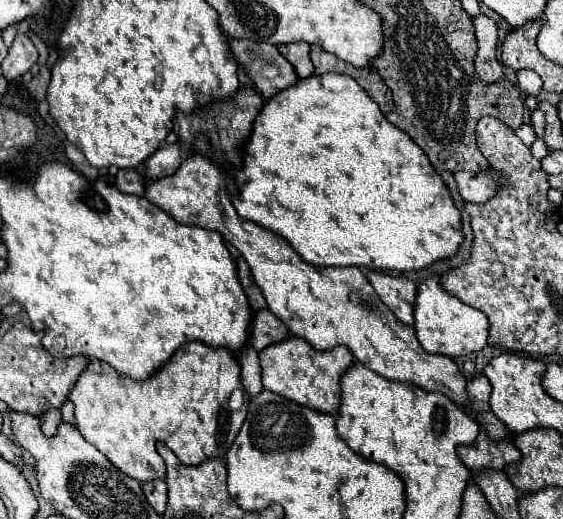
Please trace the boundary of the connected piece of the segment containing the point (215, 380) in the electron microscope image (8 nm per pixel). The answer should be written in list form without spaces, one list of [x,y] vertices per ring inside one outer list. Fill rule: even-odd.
[[[191,341],[181,345],[173,353],[173,357],[145,381],[125,377],[117,373],[111,365],[99,359],[91,359],[87,369],[79,375],[75,387],[71,389],[69,399],[75,405],[75,425],[81,435],[125,475],[145,483],[165,477],[165,463],[155,451],[157,441],[167,441],[167,447],[185,465],[199,465],[209,457],[225,457],[247,415],[247,403],[243,403],[243,407],[237,411],[229,409],[229,397],[233,389],[243,387],[239,375],[239,363],[227,347],[213,349],[201,341]]]

